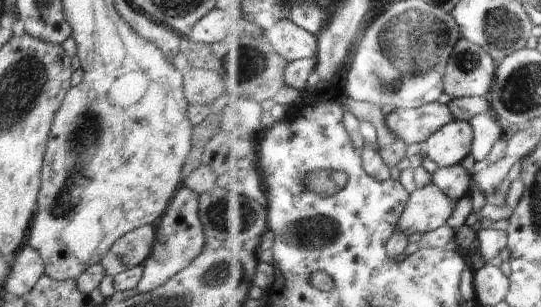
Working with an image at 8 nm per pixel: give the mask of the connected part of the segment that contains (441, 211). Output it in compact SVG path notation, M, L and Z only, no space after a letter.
M437 184L418 188L412 193L399 229L409 235L422 235L445 226L457 209L454 202Z

